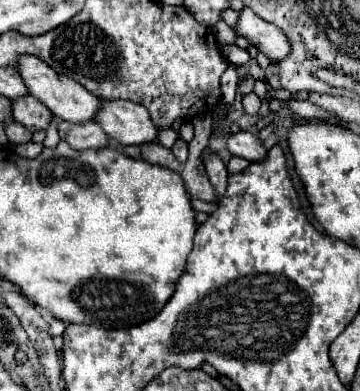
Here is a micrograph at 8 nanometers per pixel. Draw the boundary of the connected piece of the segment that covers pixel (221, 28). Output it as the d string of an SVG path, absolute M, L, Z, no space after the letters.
M218 21L216 27L214 27L214 31L216 31L218 41L220 41L222 45L234 45L234 41L236 41L236 33L234 33L224 21Z

